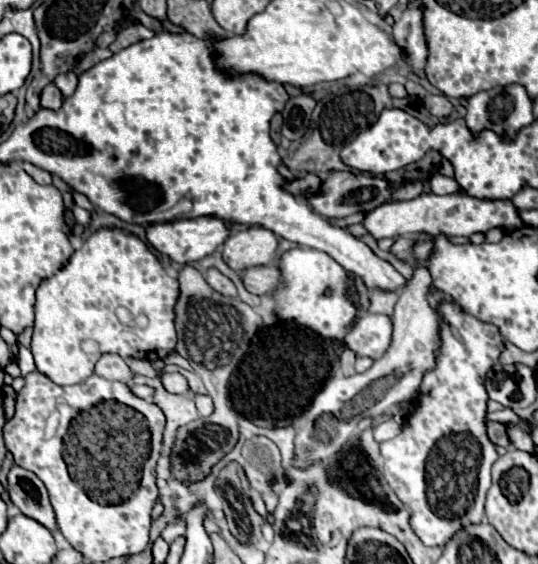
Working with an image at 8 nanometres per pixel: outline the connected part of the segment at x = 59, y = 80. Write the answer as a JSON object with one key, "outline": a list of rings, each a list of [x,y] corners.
{"outline":[[[66,72],[66,74],[60,74],[54,78],[54,84],[56,88],[60,90],[62,98],[70,98],[70,94],[74,94],[76,90],[76,84],[78,84],[78,76],[74,72]]]}

